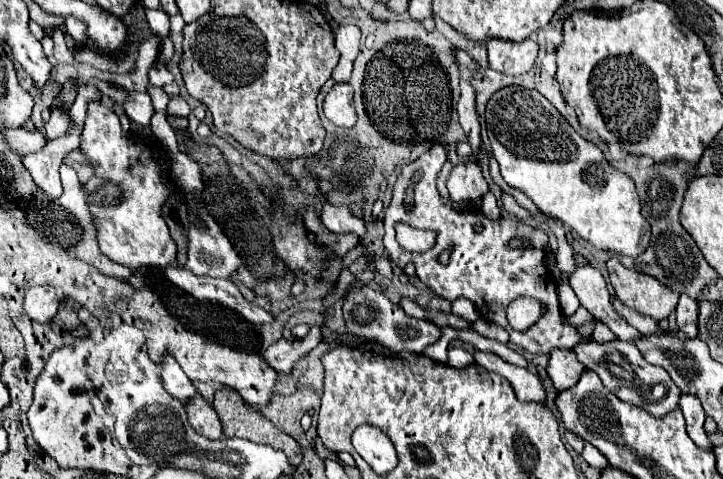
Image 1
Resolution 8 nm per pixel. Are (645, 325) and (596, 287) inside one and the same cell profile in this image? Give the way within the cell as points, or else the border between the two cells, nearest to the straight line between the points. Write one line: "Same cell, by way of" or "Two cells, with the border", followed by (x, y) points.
Two cells, with the border (613, 301), (614, 309), (618, 312), (618, 315), (621, 315), (632, 327), (635, 327), (641, 333), (641, 336)

